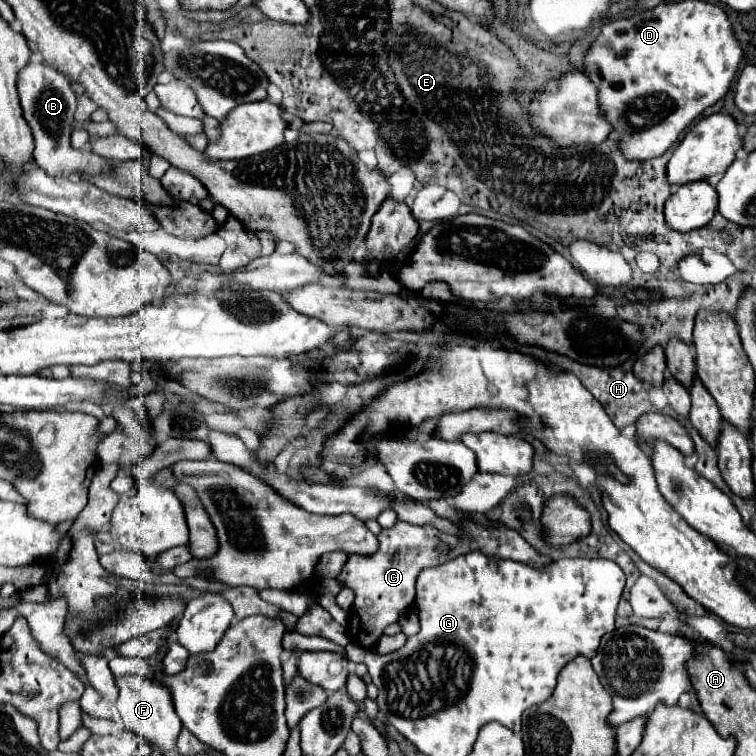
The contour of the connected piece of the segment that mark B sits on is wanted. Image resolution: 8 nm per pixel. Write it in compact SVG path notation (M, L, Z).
M27 64L19 72L17 90L19 90L21 108L23 108L23 118L27 120L27 124L33 130L33 138L35 138L33 156L35 156L35 162L39 164L39 168L43 168L49 176L67 176L67 178L71 178L71 176L91 178L91 176L99 176L99 174L111 170L113 160L93 154L91 150L75 150L71 146L77 96L73 94L67 78L63 78L59 72L55 72L49 66Z

